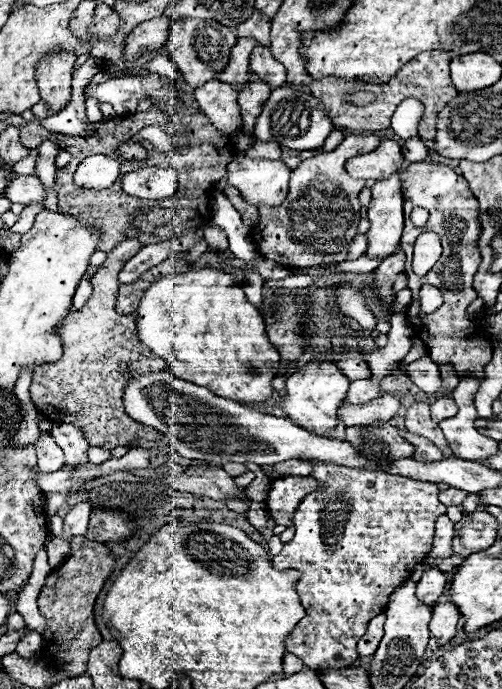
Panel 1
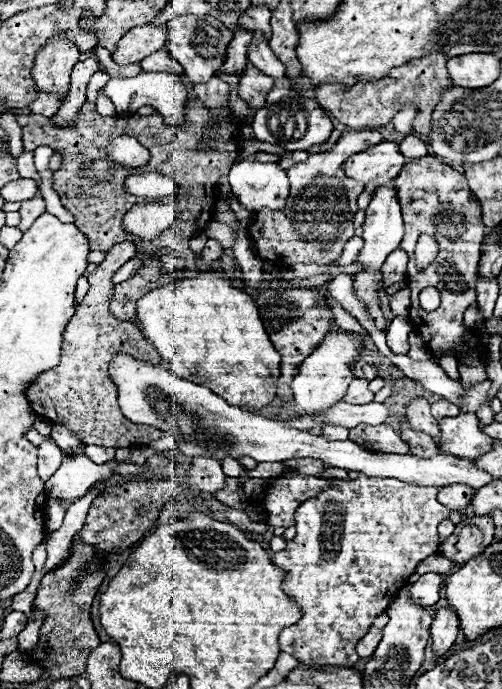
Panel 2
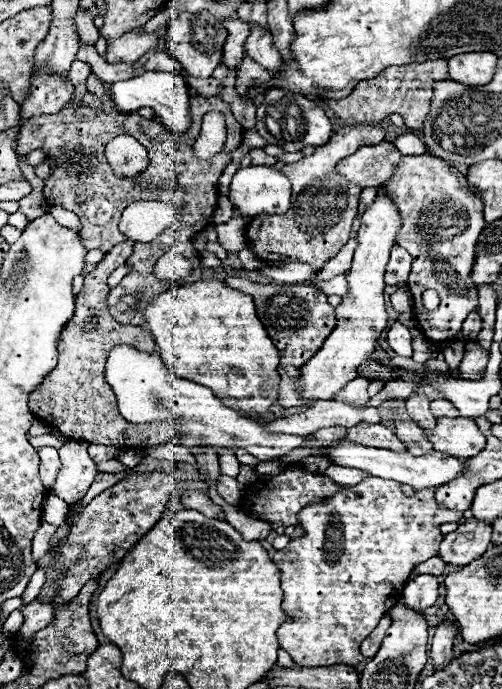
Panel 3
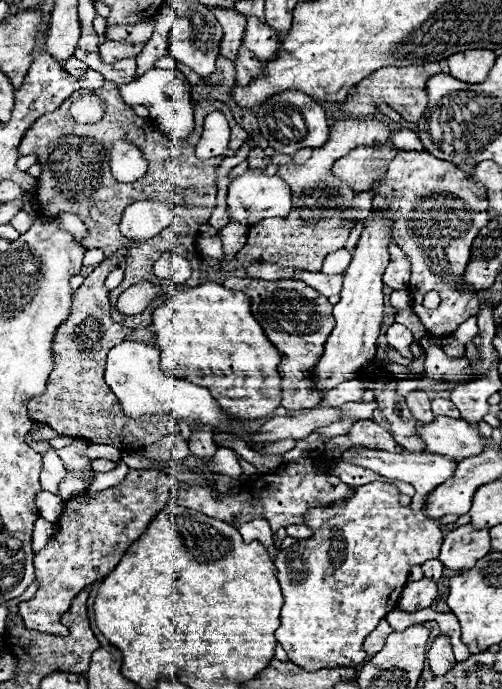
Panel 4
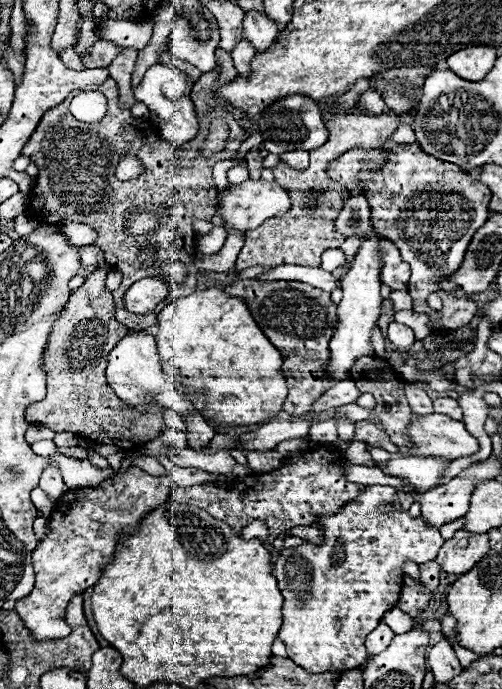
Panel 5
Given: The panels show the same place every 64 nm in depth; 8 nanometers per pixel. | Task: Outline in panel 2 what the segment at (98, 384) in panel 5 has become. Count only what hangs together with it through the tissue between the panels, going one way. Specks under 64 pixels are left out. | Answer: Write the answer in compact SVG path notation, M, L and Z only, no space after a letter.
M134 242L116 244L104 258L104 262L88 276L90 290L84 300L76 306L76 314L70 318L64 330L62 358L56 368L50 368L32 382L26 396L32 410L54 424L68 426L74 436L84 444L104 446L104 448L134 448L144 446L152 440L160 440L164 432L152 426L140 426L126 420L118 406L118 388L110 380L108 368L114 356L128 354L136 360L160 366L160 354L144 340L140 328L132 322L124 322L112 316L110 298L114 294L114 272L126 264L136 254Z

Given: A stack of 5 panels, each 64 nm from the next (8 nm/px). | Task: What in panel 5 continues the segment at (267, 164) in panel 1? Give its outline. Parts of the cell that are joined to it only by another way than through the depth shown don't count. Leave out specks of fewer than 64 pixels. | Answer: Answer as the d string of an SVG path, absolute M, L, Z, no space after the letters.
M246 180L242 184L232 184L224 194L220 196L218 202L218 212L224 220L226 228L236 228L240 232L248 232L252 228L258 228L266 218L280 216L288 212L290 208L290 198L288 192L278 186L276 182L264 182L264 180Z

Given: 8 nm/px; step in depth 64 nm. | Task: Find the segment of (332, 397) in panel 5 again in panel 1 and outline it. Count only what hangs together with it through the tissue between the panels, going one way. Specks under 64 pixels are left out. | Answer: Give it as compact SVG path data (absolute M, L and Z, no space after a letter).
M354 380L350 382L350 390L346 394L346 400L350 404L366 404L368 400L374 400L384 392L382 386L374 386L370 380Z

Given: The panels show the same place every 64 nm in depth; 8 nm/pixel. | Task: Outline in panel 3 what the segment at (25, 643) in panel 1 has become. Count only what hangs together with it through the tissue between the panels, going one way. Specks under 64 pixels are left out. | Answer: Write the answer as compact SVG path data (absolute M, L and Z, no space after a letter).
M32 600L28 606L22 608L22 614L24 614L24 626L20 628L18 634L22 640L32 640L40 628L46 628L52 622L54 608L44 606L38 600Z

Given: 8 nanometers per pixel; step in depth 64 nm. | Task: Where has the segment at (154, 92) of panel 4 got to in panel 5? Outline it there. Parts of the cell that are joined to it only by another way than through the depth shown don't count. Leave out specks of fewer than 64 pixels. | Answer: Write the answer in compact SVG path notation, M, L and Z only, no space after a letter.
M154 64L148 68L146 76L138 86L132 88L132 96L136 102L144 102L152 117L158 117L164 123L158 123L158 133L161 138L168 140L174 146L182 146L190 142L196 132L198 132L198 120L194 112L194 104L190 100L190 90L192 90L192 78L180 72L174 66L164 66L164 64Z

